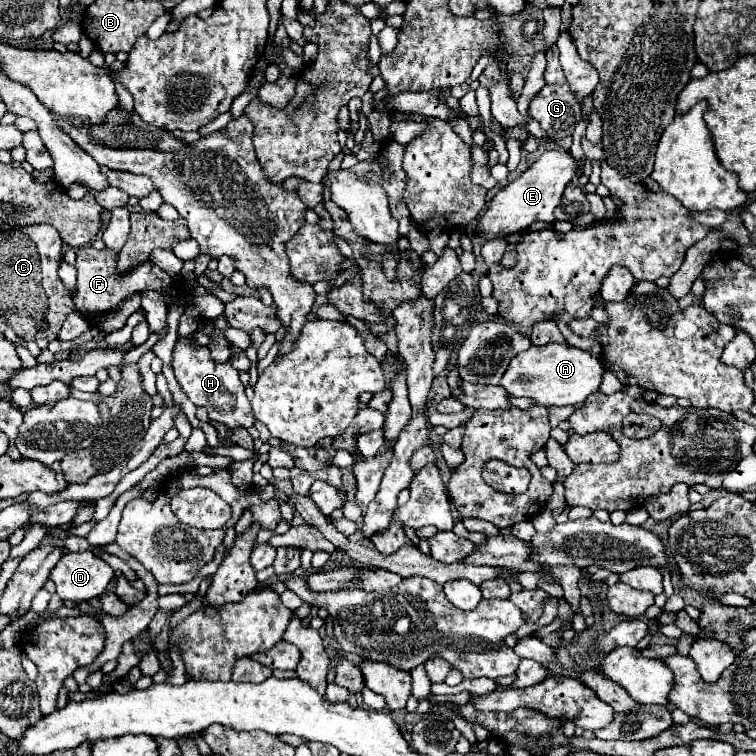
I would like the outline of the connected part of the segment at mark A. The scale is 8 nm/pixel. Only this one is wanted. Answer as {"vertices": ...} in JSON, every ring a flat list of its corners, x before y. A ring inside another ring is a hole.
{"vertices":[[547,343,539,347,531,345,527,351,511,359,501,379,501,385,507,389,509,395,529,397,545,407,577,405,583,403,589,397,589,393,595,393,599,389,603,373,605,373,603,361,599,357,593,357,589,351,583,351,573,345]]}

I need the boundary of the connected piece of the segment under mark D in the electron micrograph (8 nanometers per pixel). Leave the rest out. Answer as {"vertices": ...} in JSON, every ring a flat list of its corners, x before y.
{"vertices":[[77,551,77,553,67,553,59,559,55,569,51,571,51,579,57,585,57,595,63,601,69,599,69,601,79,603,79,601,87,601,101,595,113,579,113,569,93,551]]}

